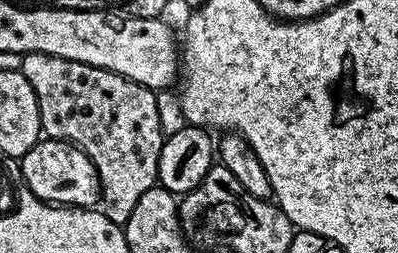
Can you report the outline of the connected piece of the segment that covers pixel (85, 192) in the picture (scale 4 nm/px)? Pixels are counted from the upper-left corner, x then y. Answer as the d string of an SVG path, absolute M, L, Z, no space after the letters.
M43 137L35 147L28 149L28 153L24 153L20 160L20 179L37 199L59 207L94 209L99 206L102 198L102 186L92 161L80 148L62 139Z

